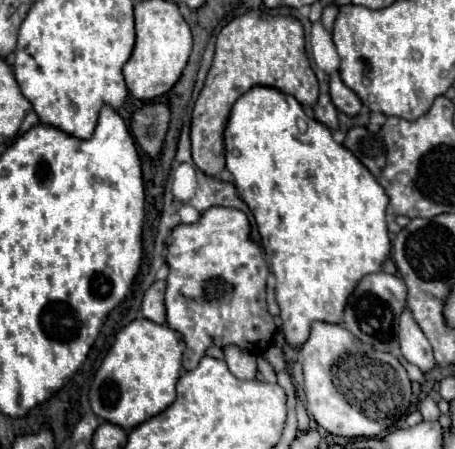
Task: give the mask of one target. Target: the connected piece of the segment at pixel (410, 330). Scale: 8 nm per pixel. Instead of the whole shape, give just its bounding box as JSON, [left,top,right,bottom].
[398,308,434,372]

